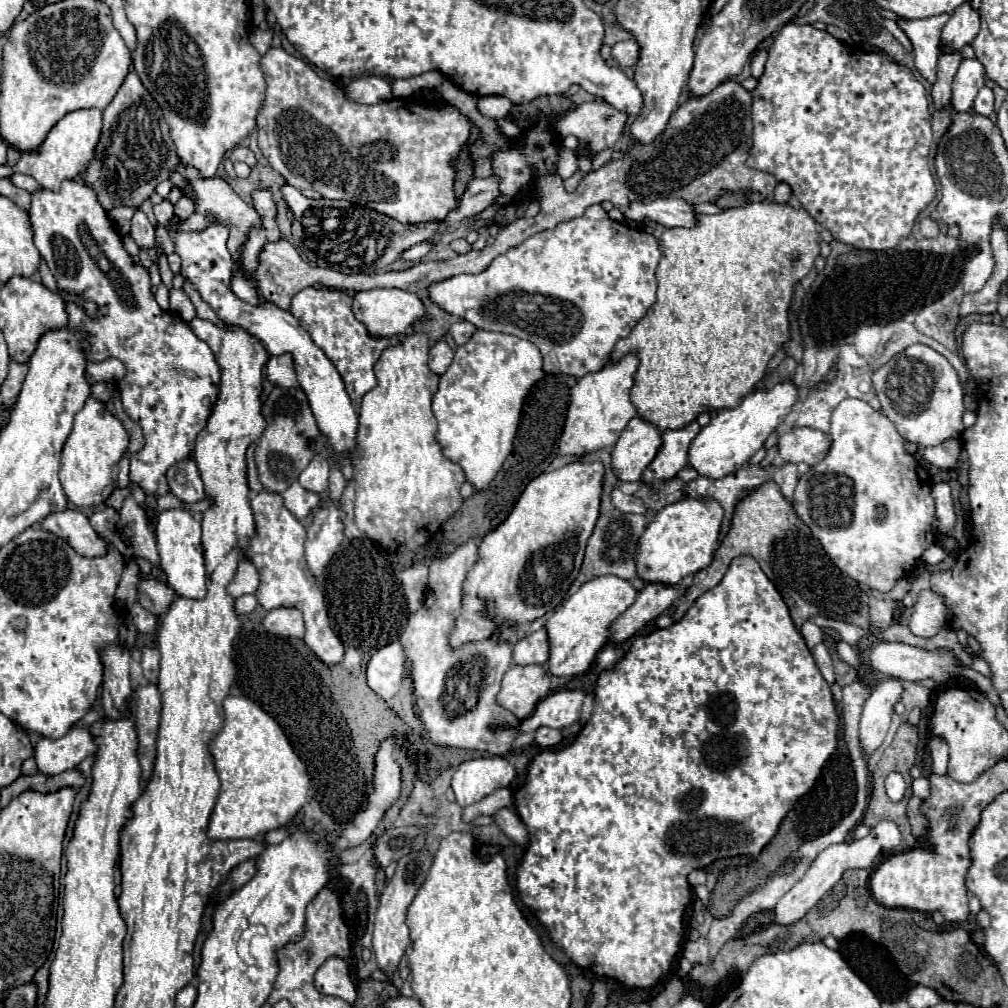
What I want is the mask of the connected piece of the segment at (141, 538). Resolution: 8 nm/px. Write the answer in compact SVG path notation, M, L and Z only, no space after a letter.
M130 482L128 488L130 488L130 492L128 492L128 496L126 496L126 500L120 508L124 532L132 540L136 556L144 556L152 564L158 564L156 538L154 538L152 530L148 528L148 516L146 516L146 510L142 508L144 500L146 500L146 494L134 482Z

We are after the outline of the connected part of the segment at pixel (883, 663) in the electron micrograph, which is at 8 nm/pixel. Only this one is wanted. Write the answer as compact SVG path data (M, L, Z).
M880 642L876 648L870 650L870 662L876 670L888 674L888 676L896 676L902 680L910 680L910 682L920 682L920 680L934 680L934 682L946 682L950 676L964 676L970 678L972 682L976 682L976 686L988 696L988 700L992 704L1000 704L1000 698L996 694L996 690L992 690L992 682L990 678L978 674L974 668L964 666L956 654L952 650L946 648L936 648L936 650L924 650L924 648L916 648L916 646L908 646L908 644L900 644L900 642Z

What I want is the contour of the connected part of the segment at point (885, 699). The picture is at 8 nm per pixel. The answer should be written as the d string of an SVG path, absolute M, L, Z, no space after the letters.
M892 680L890 686L892 688L880 688L878 684L864 704L862 718L860 718L860 730L858 730L860 748L862 748L864 758L868 758L874 750L878 750L878 746L882 744L890 728L890 716L892 716L894 704L898 702L902 694L902 686L896 680Z

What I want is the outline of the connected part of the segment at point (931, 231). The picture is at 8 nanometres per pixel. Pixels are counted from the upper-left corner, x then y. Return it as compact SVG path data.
M922 218L920 220L920 234L924 238L936 238L938 236L938 224L932 220L932 218Z

